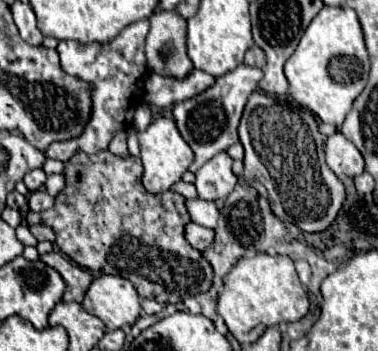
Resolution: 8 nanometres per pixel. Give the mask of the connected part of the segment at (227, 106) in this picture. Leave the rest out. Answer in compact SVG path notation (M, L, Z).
M238 65L228 75L216 77L214 85L208 87L206 91L172 105L170 111L176 121L176 127L180 135L184 137L184 141L194 151L194 163L190 165L192 173L196 173L208 159L212 159L220 151L226 151L232 143L238 141L238 123L240 123L246 99L256 89L256 85L258 85L258 67Z

